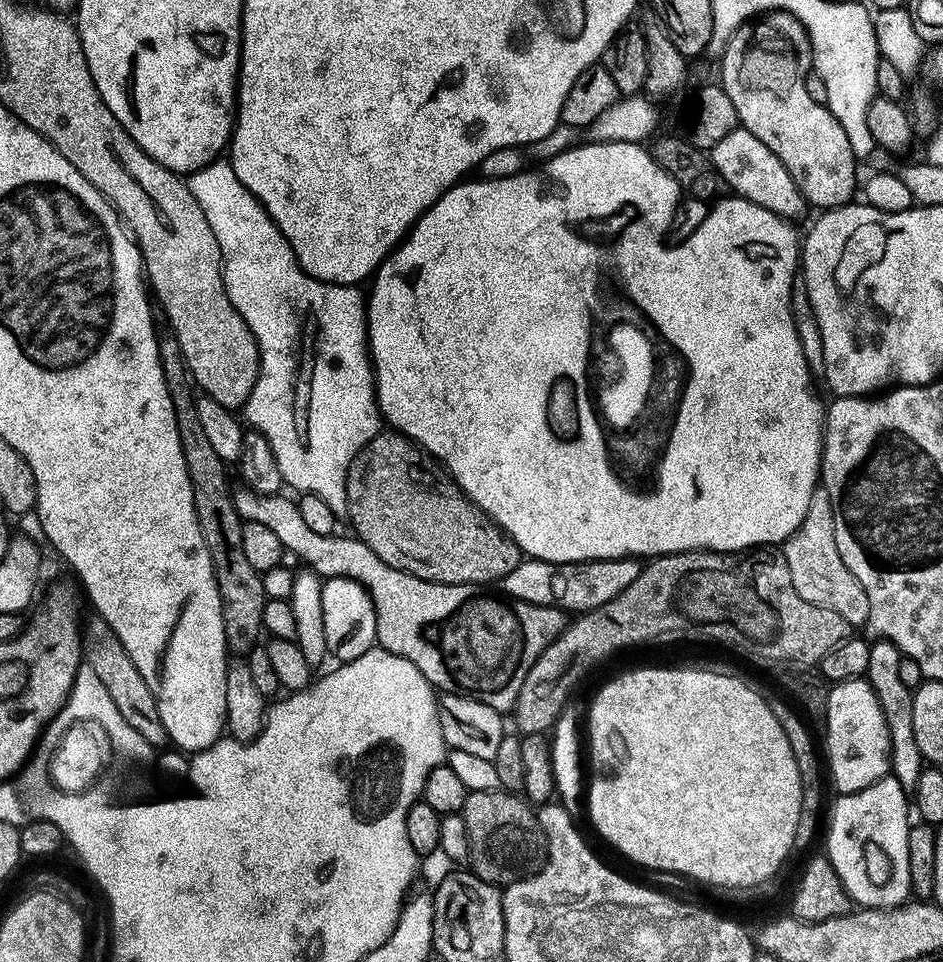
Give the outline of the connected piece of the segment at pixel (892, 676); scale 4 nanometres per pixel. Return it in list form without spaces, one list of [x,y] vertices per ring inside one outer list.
[[[883,638],[873,639],[870,643],[870,666],[866,677],[868,685],[874,690],[882,710],[886,714],[886,722],[890,726],[890,740],[892,742],[891,775],[905,789],[915,789],[920,773],[925,771],[926,765],[922,754],[918,754],[918,745],[914,738],[914,725],[910,714],[913,689],[908,688],[898,674],[898,666],[902,653],[894,642]]]

